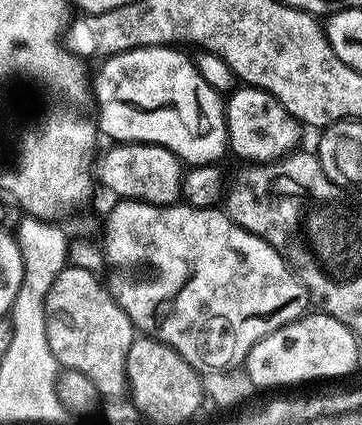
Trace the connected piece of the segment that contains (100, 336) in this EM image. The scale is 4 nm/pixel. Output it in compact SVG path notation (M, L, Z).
M66 265L47 292L45 316L47 342L58 367L83 372L102 399L122 397L127 390L127 352L131 352L135 327L127 312L110 296L108 285L96 274Z

